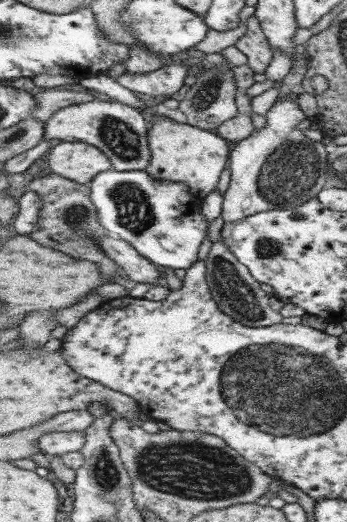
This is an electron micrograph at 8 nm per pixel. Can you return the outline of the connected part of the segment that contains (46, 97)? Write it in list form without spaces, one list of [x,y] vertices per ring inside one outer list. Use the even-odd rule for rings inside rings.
[[[68,87],[62,90],[50,89],[42,93],[34,93],[34,96],[36,96],[38,107],[31,117],[44,120],[44,122],[50,120],[52,115],[63,107],[94,100],[111,99],[110,96],[94,90],[72,91]]]

